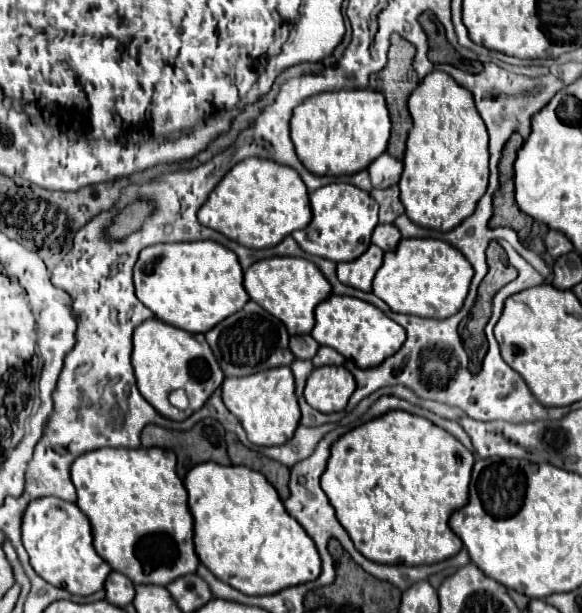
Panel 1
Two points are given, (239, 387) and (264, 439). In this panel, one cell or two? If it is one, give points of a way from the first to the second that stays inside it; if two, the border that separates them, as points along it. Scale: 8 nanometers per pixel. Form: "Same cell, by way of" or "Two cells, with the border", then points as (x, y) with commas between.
Same cell, by way of (252, 431)

